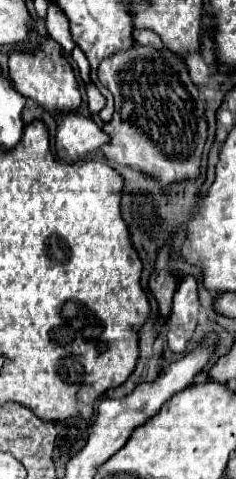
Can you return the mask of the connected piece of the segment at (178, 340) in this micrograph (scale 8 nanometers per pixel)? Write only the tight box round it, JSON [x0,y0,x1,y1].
[169,275,199,353]

